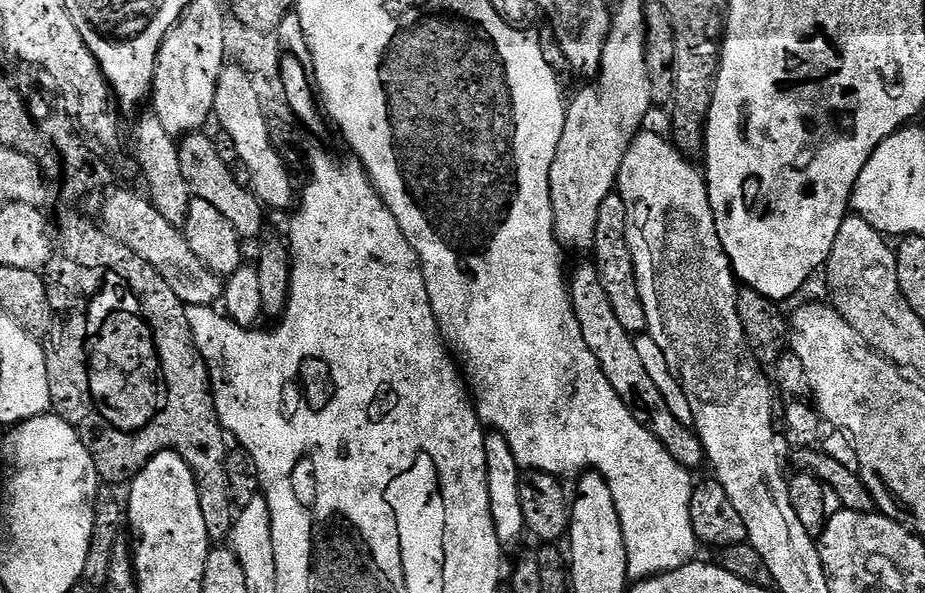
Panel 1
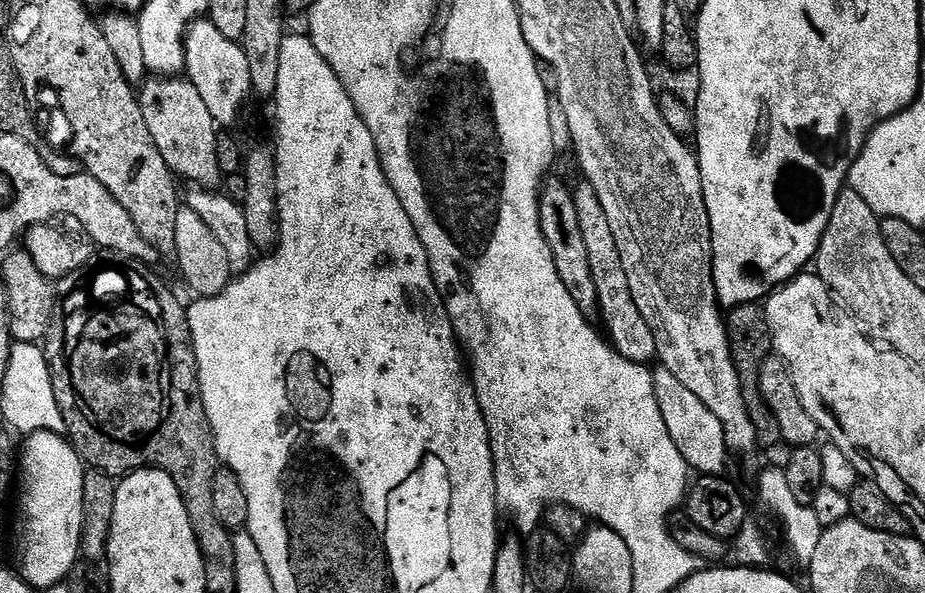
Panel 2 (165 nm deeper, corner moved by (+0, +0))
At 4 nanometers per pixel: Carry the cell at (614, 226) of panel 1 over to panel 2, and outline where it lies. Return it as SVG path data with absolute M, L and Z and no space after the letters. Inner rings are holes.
M587 182L575 185L572 197L574 210L578 212L578 227L582 230L582 239L586 242L586 254L590 258L590 270L600 303L598 316L599 319L604 319L603 331L619 356L635 364L651 365L657 359L656 339L634 302L626 266L622 266L622 254L618 254L618 242L614 242L614 230L610 230L606 210L602 210L602 202L598 202L594 186Z

